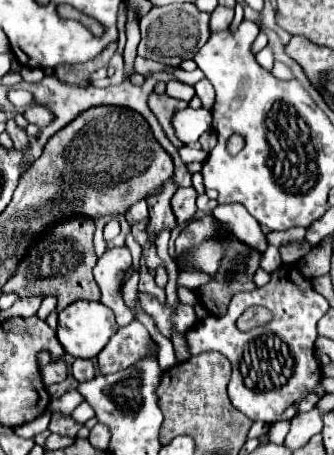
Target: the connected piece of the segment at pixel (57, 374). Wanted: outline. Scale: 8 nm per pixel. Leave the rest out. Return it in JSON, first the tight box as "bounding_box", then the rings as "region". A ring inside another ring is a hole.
{"bounding_box":[43,360,67,386],"region":[[[51,360],[43,370],[43,382],[45,386],[51,386],[51,384],[57,384],[61,380],[67,378],[67,364],[63,360]]]}

